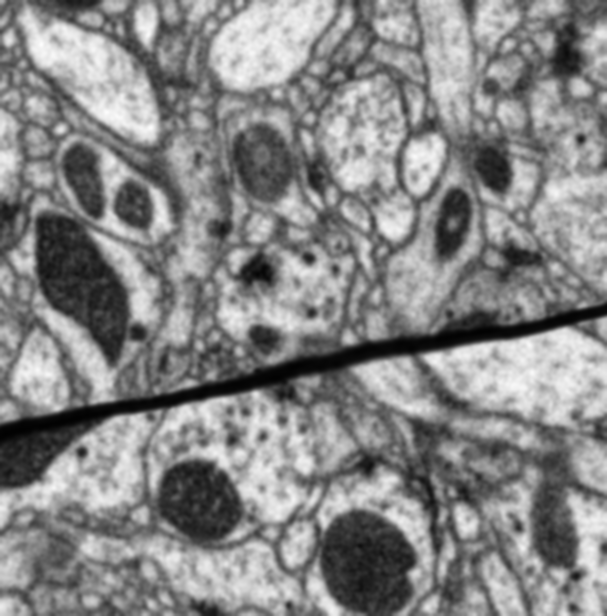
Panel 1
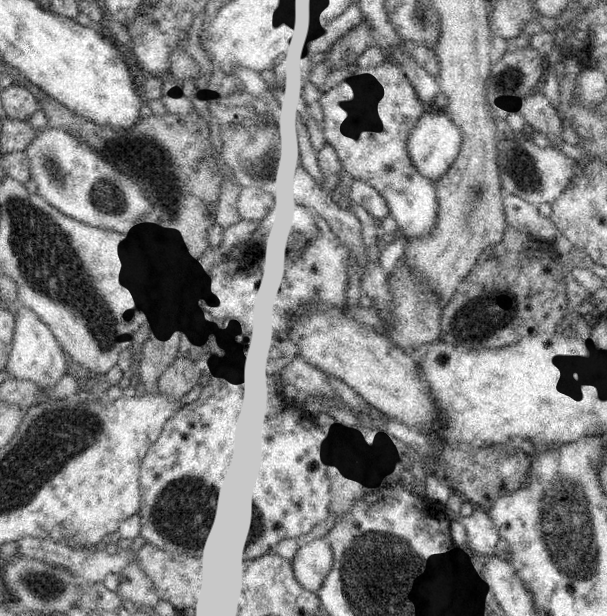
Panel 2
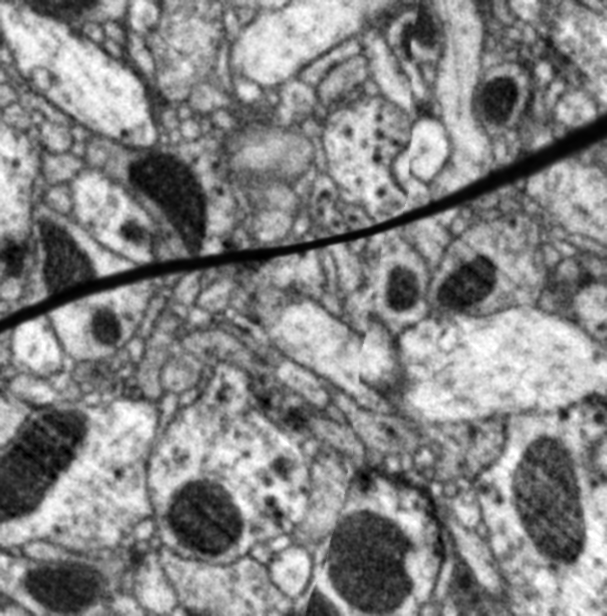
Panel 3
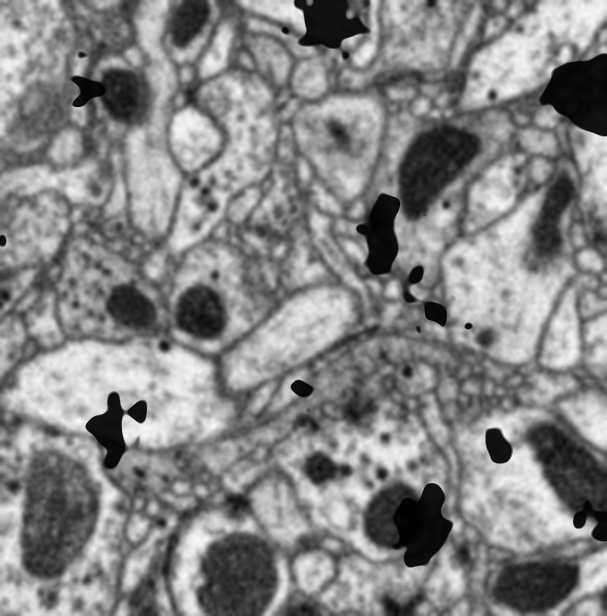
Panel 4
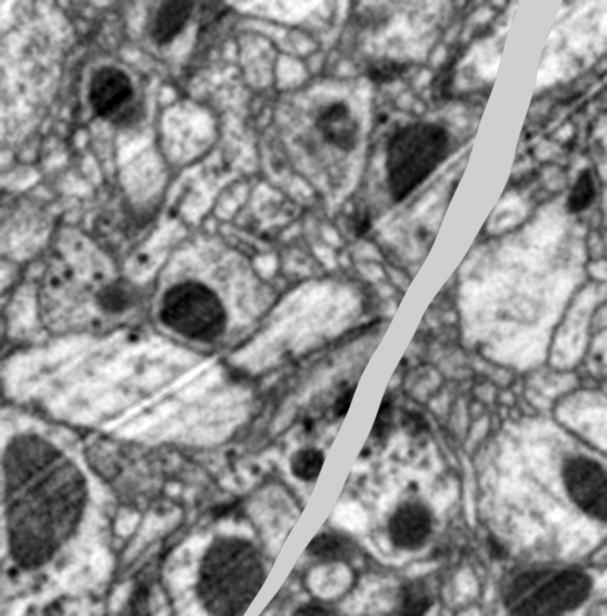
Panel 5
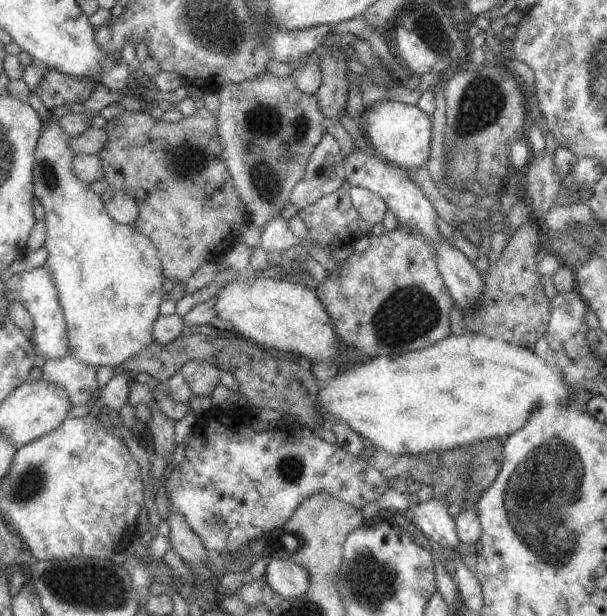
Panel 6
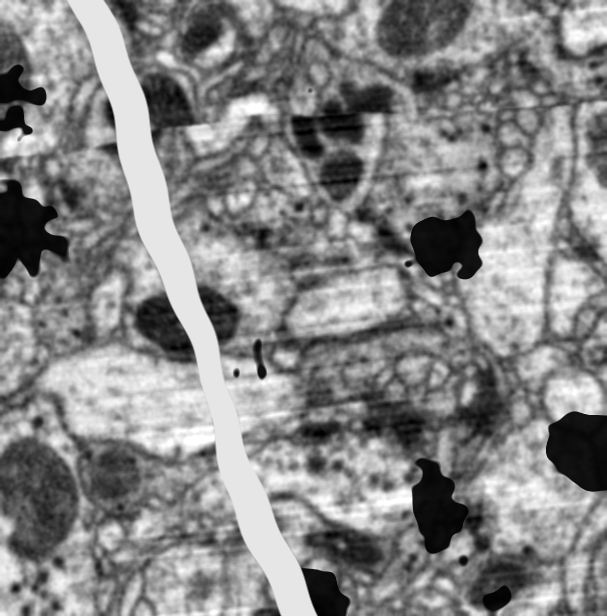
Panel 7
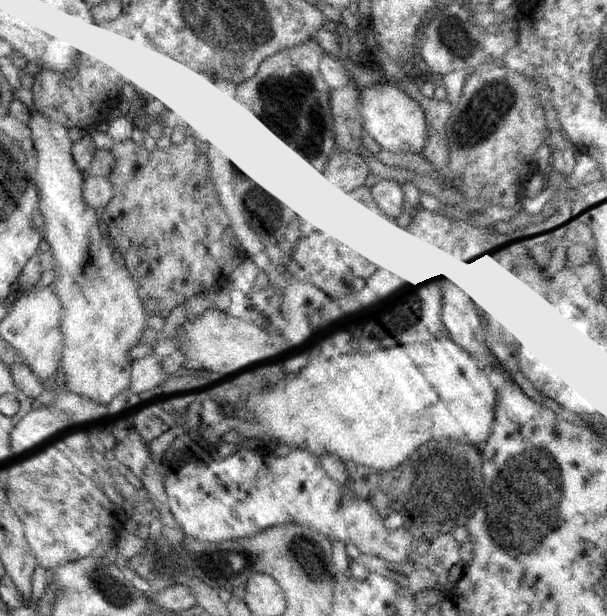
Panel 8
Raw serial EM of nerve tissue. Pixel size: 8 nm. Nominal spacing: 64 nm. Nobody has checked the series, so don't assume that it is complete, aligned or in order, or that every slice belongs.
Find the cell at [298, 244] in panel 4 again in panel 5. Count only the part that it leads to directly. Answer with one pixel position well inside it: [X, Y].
[297, 266]

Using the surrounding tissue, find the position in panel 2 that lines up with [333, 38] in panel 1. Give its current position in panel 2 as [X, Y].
[337, 26]

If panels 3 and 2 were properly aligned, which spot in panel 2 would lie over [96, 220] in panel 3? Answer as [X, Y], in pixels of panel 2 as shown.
[63, 189]

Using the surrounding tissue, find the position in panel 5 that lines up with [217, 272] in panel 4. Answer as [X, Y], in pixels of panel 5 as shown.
[210, 269]

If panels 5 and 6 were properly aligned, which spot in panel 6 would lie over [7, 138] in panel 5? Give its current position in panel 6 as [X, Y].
[589, 142]

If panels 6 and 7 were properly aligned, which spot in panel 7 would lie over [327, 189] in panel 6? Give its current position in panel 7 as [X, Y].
[283, 183]

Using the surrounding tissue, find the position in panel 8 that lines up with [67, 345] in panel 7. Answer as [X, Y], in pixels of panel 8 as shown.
[495, 346]

